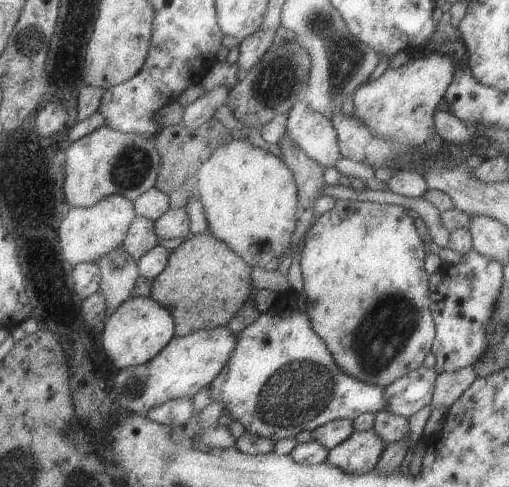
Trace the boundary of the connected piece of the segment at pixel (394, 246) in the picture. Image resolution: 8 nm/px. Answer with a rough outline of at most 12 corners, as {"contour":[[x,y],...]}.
{"contour":[[339,200],[301,256],[311,322],[389,387],[438,339],[407,208]]}

